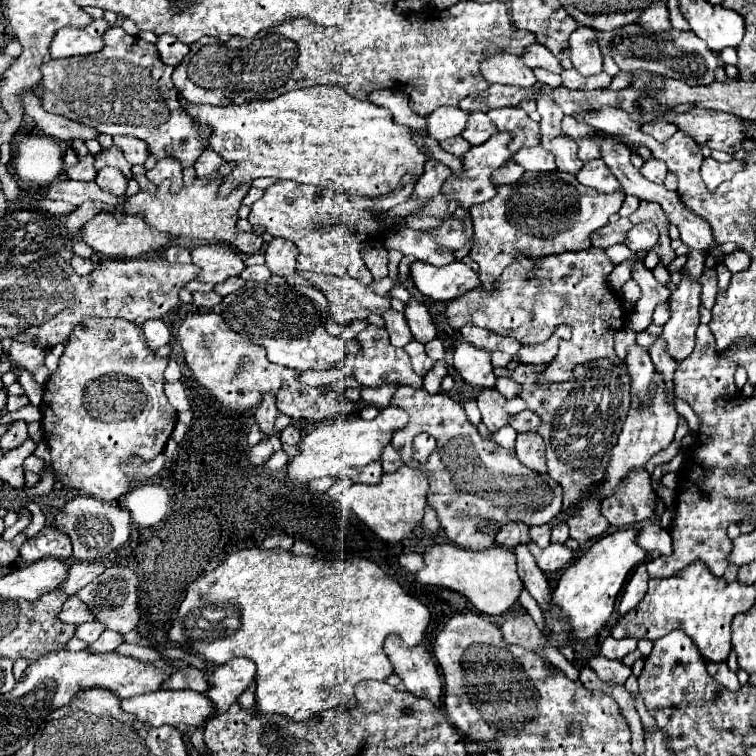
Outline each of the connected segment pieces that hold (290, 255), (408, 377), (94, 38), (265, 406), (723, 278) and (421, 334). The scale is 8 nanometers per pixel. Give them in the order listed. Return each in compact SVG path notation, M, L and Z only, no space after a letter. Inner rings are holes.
M275 238L267 250L265 250L265 260L267 266L273 274L283 276L287 282L301 284L301 286L313 286L309 280L301 278L295 270L295 260L297 260L297 246L285 238Z
M367 326L359 336L357 336L361 350L357 354L351 354L345 358L345 362L341 366L351 366L353 374L357 378L359 384L363 386L383 386L383 384L391 384L391 382L399 382L405 386L413 386L413 388L421 388L423 386L423 378L417 376L411 368L409 356L403 348L395 348L389 342L389 334L385 328L377 328L377 326Z
M103 18L93 20L85 28L61 28L51 42L51 58L87 56L99 52L105 46L105 30L109 30L109 24Z
M265 394L265 398L261 398L261 402L259 402L257 410L255 410L255 418L257 418L259 428L269 434L269 430L273 430L275 416L277 416L275 398L273 398L273 394Z
M721 258L717 260L717 266L715 266L715 270L717 271L718 276L719 293L722 293L727 289L732 273L725 268L725 264L723 264L723 260L721 260Z
M409 300L409 304L405 306L405 316L409 320L409 328L413 332L413 338L421 344L431 342L437 336L435 324L431 314L427 312L427 306L417 302L417 300Z

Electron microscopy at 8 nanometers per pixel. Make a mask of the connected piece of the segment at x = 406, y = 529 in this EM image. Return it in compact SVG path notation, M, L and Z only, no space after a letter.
M401 466L393 474L383 474L381 482L375 486L353 484L349 490L343 492L339 502L343 502L343 506L351 508L361 520L365 520L363 524L369 530L373 530L381 540L401 542L403 538L407 538L411 534L415 524L421 522L423 508L427 504L427 492L429 492L427 476L421 470Z

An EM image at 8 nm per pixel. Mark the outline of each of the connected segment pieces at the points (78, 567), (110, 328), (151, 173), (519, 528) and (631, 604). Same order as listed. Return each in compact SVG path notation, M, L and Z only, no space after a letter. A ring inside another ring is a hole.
M73 562L71 570L69 570L69 578L61 584L61 588L67 592L67 596L71 596L77 590L81 590L83 586L87 586L91 580L101 576L105 570L107 570L105 564L97 564L97 562Z
M91 318L73 330L65 344L65 352L59 358L57 372L51 374L43 386L45 392L41 404L41 422L51 454L51 464L65 476L67 482L71 482L71 488L105 502L117 500L131 488L125 474L121 472L121 464L133 454L145 460L153 460L163 452L177 424L177 412L167 402L163 392L163 370L167 362L167 358L157 358L145 348L143 330L133 322L121 318Z
M163 158L151 170L147 170L147 178L153 184L161 184L163 180L169 178L171 186L173 186L171 190L177 192L183 186L183 166L181 166L181 162L173 160L173 158Z
M511 522L505 526L505 530L499 530L497 544L505 548L513 548L517 544L529 544L529 526L523 522Z
M641 562L641 566L637 566L633 576L629 578L625 592L621 596L621 602L619 602L619 614L621 616L627 614L631 608L635 608L643 600L643 596L647 592L647 582L649 582L649 574L645 570L645 564Z

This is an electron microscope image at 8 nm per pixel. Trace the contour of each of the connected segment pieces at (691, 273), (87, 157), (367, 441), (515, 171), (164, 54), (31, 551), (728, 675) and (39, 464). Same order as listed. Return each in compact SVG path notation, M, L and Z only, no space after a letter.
M689 250L689 260L685 264L687 276L683 276L681 284L673 290L671 298L669 298L669 306L671 306L671 318L669 322L663 326L663 338L667 340L667 352L673 360L681 362L683 358L687 358L693 352L695 346L695 330L699 326L699 306L701 306L701 286L697 282L697 278L703 274L703 260L705 260L705 252L697 252L697 250Z
M73 140L73 148L77 150L79 164L73 166L73 168L69 168L67 176L71 180L95 180L95 174L97 174L95 166L93 166L95 164L95 156L89 154L89 150L87 150L87 146L85 146L83 140Z
M397 406L383 408L375 420L363 420L359 416L353 416L333 420L333 424L323 424L299 442L301 454L291 458L289 466L285 468L287 476L299 482L309 482L317 476L339 476L339 472L349 466L367 466L369 462L381 458L383 448L391 442L393 434L397 430L403 430L407 424L409 416Z
M509 158L507 166L503 166L501 170L497 170L497 174L493 174L493 182L497 182L497 186L499 186L499 184L511 184L511 182L515 182L521 174L523 174L521 166L517 166L517 164Z
M169 34L165 36L159 36L157 40L157 48L159 48L159 56L165 64L171 64L171 66L179 66L181 60L189 54L189 46L179 42L177 38L171 38Z
M45 526L37 536L29 538L21 550L19 556L25 564L33 564L41 558L59 558L69 560L71 556L71 540L65 532L57 530L55 526Z
M707 662L707 670L719 684L727 686L733 692L737 692L737 686L741 686L739 680L737 680L737 674L727 668L727 662L719 662L719 664L717 662Z
M29 454L29 456L25 458L23 468L25 471L43 474L43 472L45 472L45 468L47 468L47 464L45 464L41 458L37 458L35 454Z

